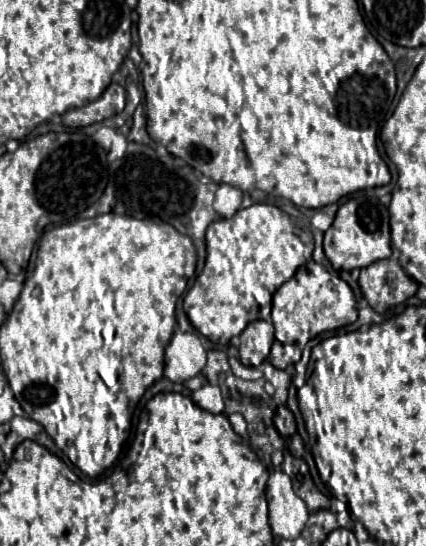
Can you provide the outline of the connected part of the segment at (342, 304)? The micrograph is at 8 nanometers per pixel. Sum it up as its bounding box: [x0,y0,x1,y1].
[271,262,357,348]

